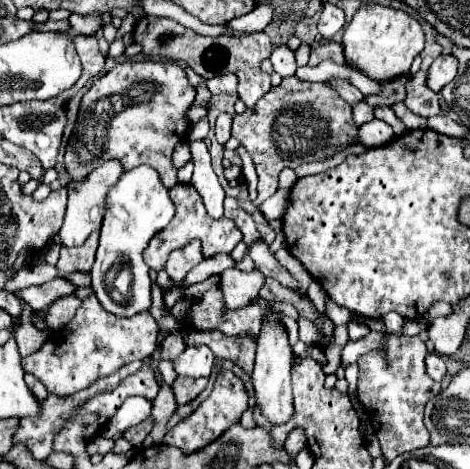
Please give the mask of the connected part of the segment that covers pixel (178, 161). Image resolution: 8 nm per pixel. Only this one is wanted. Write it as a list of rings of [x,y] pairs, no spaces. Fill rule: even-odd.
[[[180,141],[174,148],[172,160],[174,166],[179,169],[183,167],[191,158],[188,141]]]

